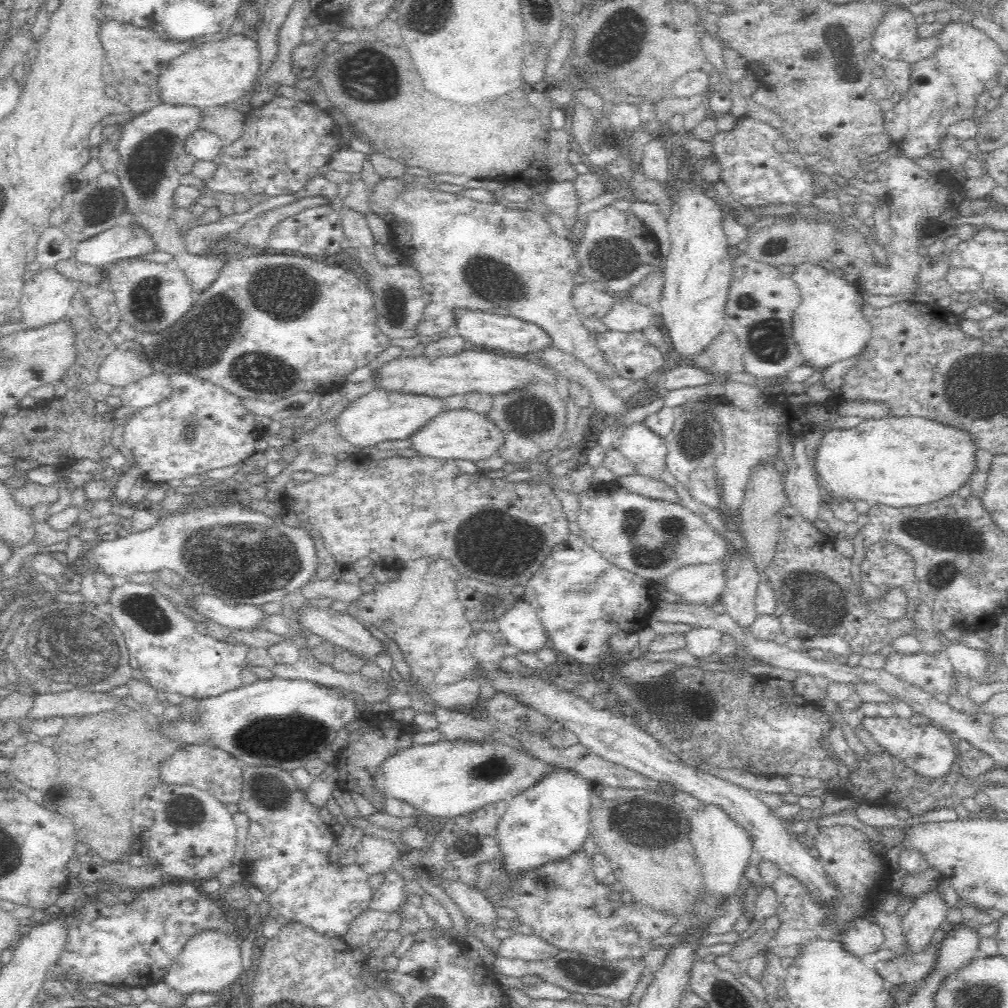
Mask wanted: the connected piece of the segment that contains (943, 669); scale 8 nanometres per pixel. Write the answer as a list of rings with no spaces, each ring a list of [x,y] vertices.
[[[945,650],[937,655],[929,655],[924,651],[916,656],[890,653],[885,658],[883,670],[933,696],[936,693],[954,694],[954,671]]]

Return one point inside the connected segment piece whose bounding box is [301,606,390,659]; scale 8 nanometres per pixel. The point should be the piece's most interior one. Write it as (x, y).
(343, 629)

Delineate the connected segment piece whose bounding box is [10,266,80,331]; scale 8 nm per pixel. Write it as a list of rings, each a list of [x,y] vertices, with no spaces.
[[[56,267],[42,268],[38,274],[34,274],[30,280],[25,281],[22,287],[20,310],[23,312],[23,319],[20,323],[10,322],[10,330],[24,330],[26,328],[38,328],[46,322],[56,322],[58,318],[64,318],[66,312],[73,311],[80,283],[65,274],[60,274]]]

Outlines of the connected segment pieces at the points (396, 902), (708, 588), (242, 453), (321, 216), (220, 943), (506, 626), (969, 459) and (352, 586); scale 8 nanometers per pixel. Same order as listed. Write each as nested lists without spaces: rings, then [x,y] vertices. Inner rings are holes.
[[[388,870],[382,875],[380,883],[373,890],[370,904],[368,904],[368,911],[380,912],[399,912],[403,911],[406,906],[403,888],[405,881],[400,874]]]
[[[723,560],[694,562],[680,566],[669,574],[664,582],[667,590],[674,592],[682,603],[712,603],[721,596],[726,579]]]
[[[189,371],[174,372],[169,377],[173,388],[170,398],[128,413],[123,445],[132,451],[132,462],[138,464],[139,476],[152,482],[164,483],[192,474],[203,475],[210,470],[236,465],[241,461],[247,462],[256,452],[256,442],[260,440],[260,431],[254,426],[254,414],[242,406],[235,394],[209,378],[190,374]]]
[[[327,204],[322,207],[311,207],[287,217],[273,227],[268,238],[266,250],[268,252],[304,254],[306,257],[324,258],[342,252],[340,243],[346,238],[340,222],[340,214]],[[294,250],[294,252],[292,252]]]
[[[208,931],[186,944],[185,949],[174,959],[163,981],[184,994],[192,992],[216,993],[230,987],[243,974],[240,945],[217,931]]]
[[[515,600],[511,609],[496,620],[499,624],[499,632],[502,633],[502,641],[508,645],[519,648],[522,653],[532,653],[538,656],[542,648],[551,648],[551,640],[546,628],[541,624],[536,611],[524,600]]]
[[[888,414],[884,418],[866,418],[852,430],[829,431],[817,451],[817,470],[832,494],[826,502],[834,498],[864,498],[870,505],[880,503],[901,509],[941,501],[970,485],[972,474],[979,470],[977,454],[980,450],[981,439],[969,430],[948,426],[930,418]]]
[[[314,578],[300,593],[305,598],[330,599],[331,601],[345,602],[348,606],[354,603],[363,594],[356,583],[348,583],[338,578]]]

